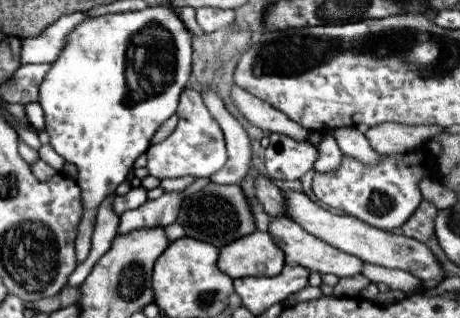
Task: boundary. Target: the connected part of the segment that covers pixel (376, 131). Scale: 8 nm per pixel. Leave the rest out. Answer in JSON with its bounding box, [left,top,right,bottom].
[365,123,443,153]

